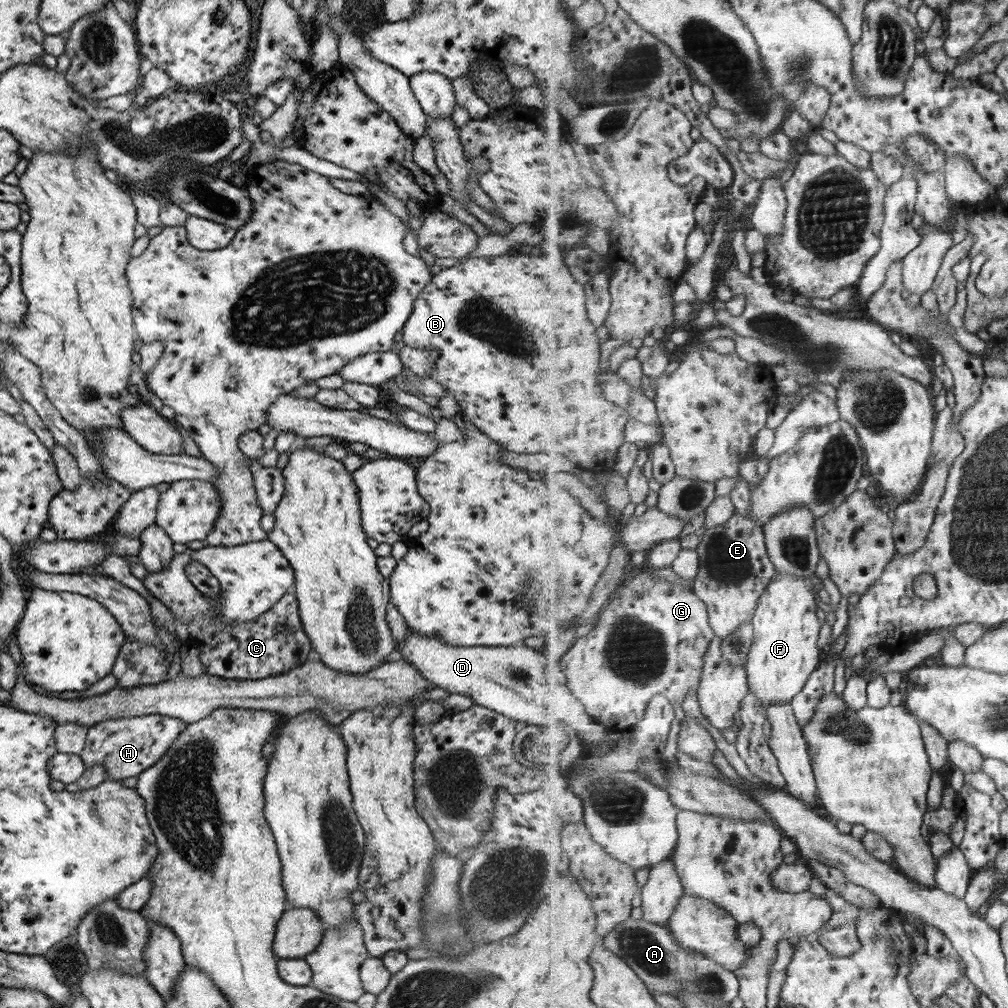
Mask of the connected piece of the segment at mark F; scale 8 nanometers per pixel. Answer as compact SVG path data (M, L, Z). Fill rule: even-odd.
M777 573L760 598L752 620L754 641L746 670L751 693L762 700L765 708L791 703L824 659L819 648L821 622L817 607L822 605L817 596L818 586L821 586L819 579L814 576Z

